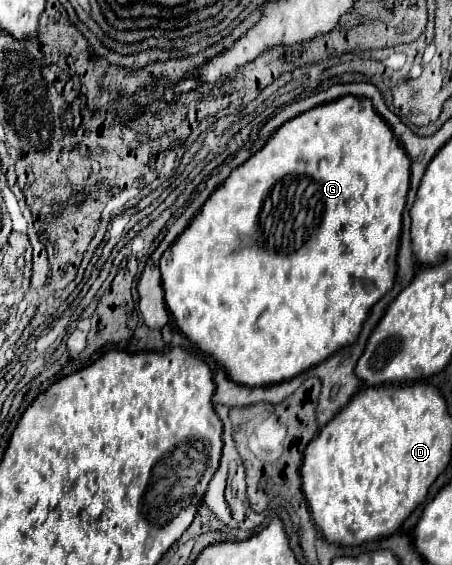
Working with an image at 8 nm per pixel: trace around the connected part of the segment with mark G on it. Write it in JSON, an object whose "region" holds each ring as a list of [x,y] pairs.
{"region":[[[344,96],[340,100],[320,104],[286,124],[282,124],[270,140],[258,150],[248,162],[236,168],[226,182],[206,200],[200,212],[192,218],[188,230],[180,234],[180,238],[170,246],[160,258],[162,286],[166,306],[176,322],[176,326],[206,354],[214,356],[218,364],[222,364],[234,382],[244,386],[268,386],[276,382],[290,380],[308,368],[324,362],[338,348],[356,342],[362,324],[372,310],[372,306],[392,288],[396,274],[396,254],[400,244],[402,230],[402,210],[406,204],[410,184],[410,162],[408,154],[400,142],[396,142],[392,128],[374,112],[374,106],[368,98]]]}

